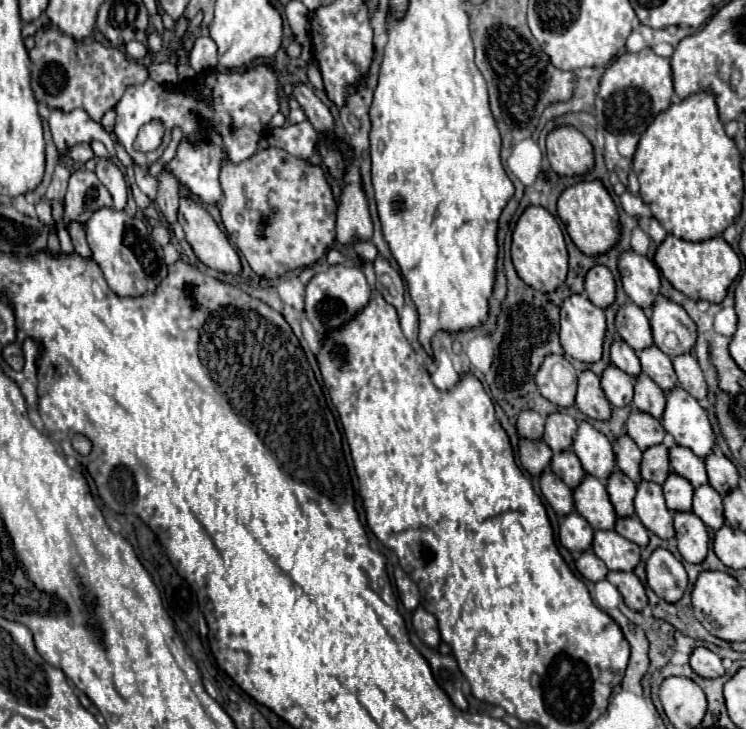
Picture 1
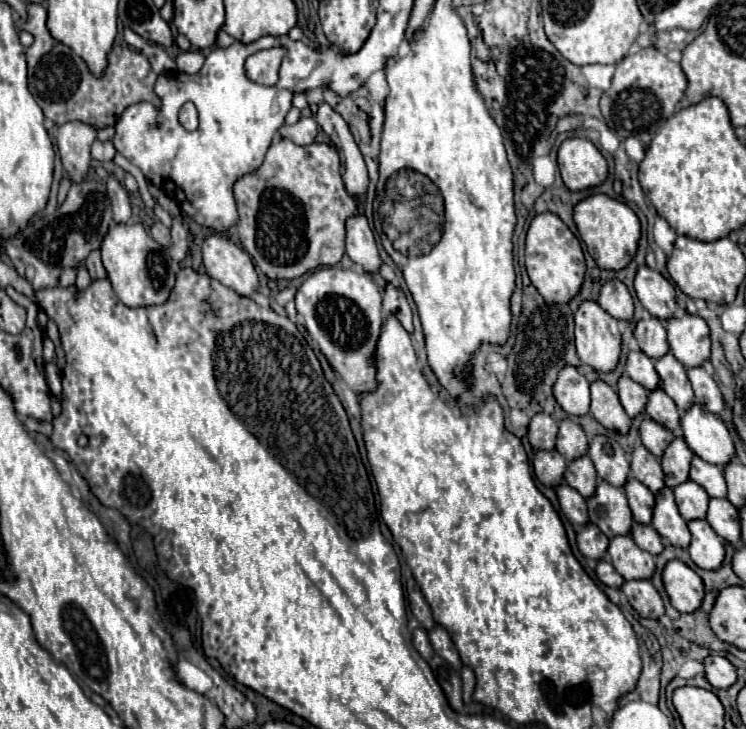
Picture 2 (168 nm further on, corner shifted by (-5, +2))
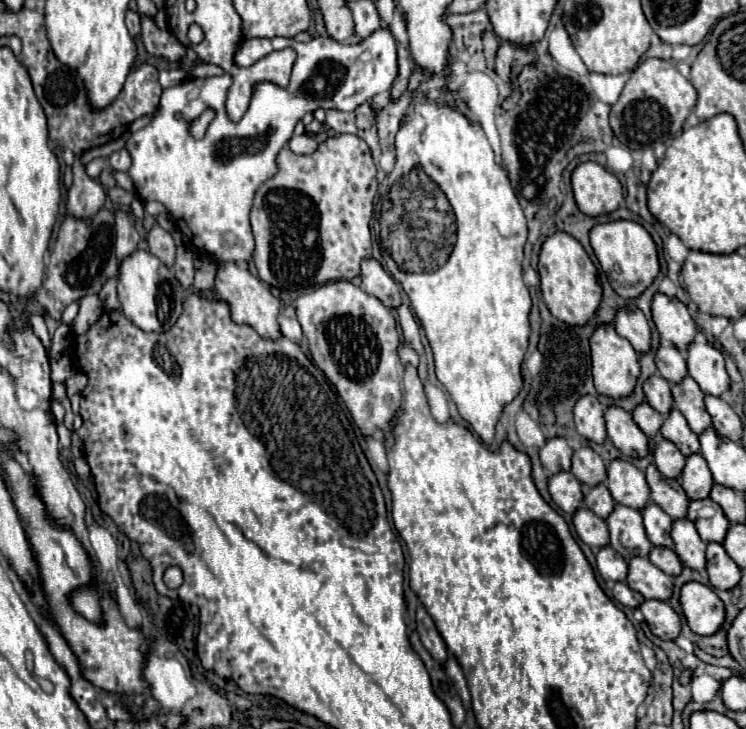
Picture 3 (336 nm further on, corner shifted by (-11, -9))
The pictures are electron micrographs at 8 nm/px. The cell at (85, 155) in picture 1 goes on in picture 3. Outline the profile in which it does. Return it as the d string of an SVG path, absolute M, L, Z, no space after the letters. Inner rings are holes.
M125 148L113 152L113 154L109 156L109 166L111 166L113 170L123 170L123 172L127 172L129 166L131 166L131 156L129 156L129 152L127 152Z

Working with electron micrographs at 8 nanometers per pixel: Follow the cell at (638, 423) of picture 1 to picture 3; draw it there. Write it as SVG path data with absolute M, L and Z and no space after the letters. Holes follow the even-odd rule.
M661 440L653 452L655 466L665 478L679 478L685 468L685 456L669 440Z

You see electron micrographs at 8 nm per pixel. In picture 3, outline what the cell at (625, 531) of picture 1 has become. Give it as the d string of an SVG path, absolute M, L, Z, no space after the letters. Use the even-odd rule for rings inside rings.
M655 546L649 554L649 560L663 572L667 572L669 576L679 576L683 564L679 564L679 556L675 556L675 552L671 548L659 548Z

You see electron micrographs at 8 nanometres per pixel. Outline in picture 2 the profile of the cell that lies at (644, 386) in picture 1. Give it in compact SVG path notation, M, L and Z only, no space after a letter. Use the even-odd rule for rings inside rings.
M653 389L653 391L649 391L645 413L647 413L653 421L665 425L665 427L671 429L671 431L679 427L679 411L675 409L673 399L671 399L663 389Z

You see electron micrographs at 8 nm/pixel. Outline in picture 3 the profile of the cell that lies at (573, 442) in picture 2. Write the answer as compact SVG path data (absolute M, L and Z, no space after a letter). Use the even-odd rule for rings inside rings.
M583 446L573 454L571 472L587 488L603 484L607 480L607 468L605 468L603 458L597 452L593 452L589 446Z

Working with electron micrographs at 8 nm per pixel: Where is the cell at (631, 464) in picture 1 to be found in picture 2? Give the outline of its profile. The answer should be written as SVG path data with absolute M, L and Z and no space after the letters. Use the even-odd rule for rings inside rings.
M637 443L631 453L631 475L639 479L645 487L649 487L653 493L657 493L663 485L659 459L653 457L641 443Z

